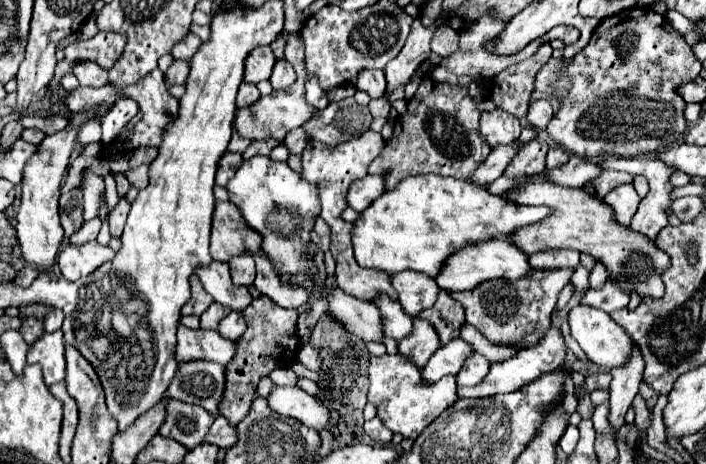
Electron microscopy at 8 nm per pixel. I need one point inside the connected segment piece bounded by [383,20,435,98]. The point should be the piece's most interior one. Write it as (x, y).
(399, 71)

